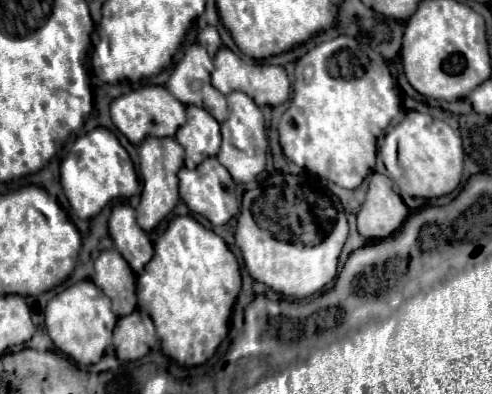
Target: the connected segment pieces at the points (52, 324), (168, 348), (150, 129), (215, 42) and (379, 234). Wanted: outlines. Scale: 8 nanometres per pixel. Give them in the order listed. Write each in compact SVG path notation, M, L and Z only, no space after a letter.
M81 280L63 292L59 292L55 298L49 300L45 310L45 328L55 342L55 346L69 354L77 364L97 364L105 352L105 348L111 342L111 332L115 328L117 316L111 312L109 298L91 282Z
M177 216L169 222L165 234L161 234L154 242L154 255L151 262L143 268L141 274L136 272L135 274L138 308L153 318L165 356L185 366L197 366L207 362L215 354L223 338L227 336L231 308L241 290L239 264L233 252L223 242L223 238L217 236L213 230L207 230L205 226L201 226L191 216Z
M143 86L129 94L123 94L111 102L113 124L123 132L131 144L139 144L147 136L173 136L185 122L185 104L181 104L165 86Z
M207 26L201 34L199 34L199 44L211 54L211 58L217 54L217 50L221 48L221 38L219 32L213 26Z
M373 174L361 212L357 214L357 230L363 238L389 238L401 228L407 218L407 206L393 192L391 180L385 174Z

